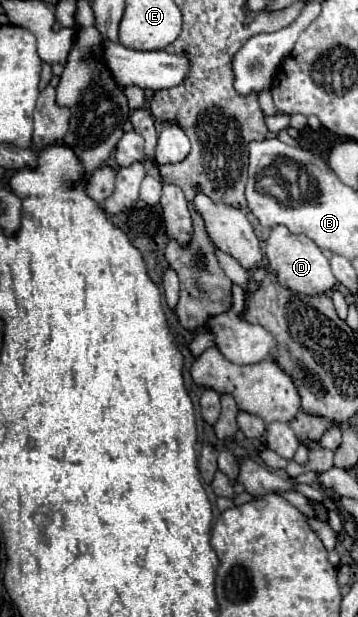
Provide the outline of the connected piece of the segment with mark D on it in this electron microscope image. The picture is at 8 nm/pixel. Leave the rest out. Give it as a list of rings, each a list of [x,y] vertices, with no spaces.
[[[283,225],[271,229],[271,235],[265,243],[265,255],[269,261],[269,269],[277,273],[279,283],[289,287],[291,291],[303,295],[323,295],[329,293],[337,283],[335,275],[331,273],[329,259],[323,255],[323,251],[309,237],[289,233],[289,229]]]

